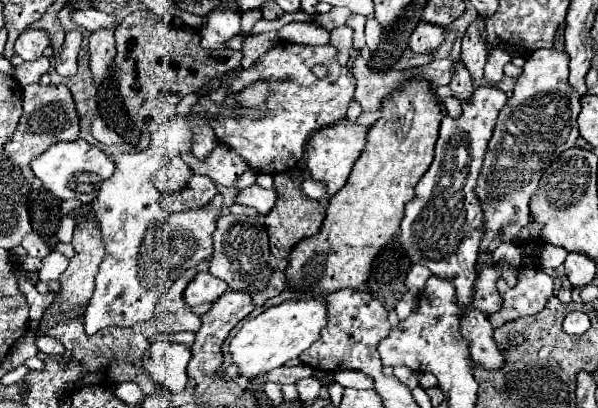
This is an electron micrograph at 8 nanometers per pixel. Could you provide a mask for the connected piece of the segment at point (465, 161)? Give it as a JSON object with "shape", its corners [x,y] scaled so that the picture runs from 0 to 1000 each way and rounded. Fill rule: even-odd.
{"shape":[[[811,206],[794,216],[784,245],[771,245],[774,270],[764,289],[754,289],[751,279],[741,284],[727,358],[727,392],[694,456],[694,485],[677,505],[677,534],[667,574],[667,593],[674,598],[681,627],[687,627],[691,647],[707,647],[724,676],[761,696],[768,755],[774,755],[771,814],[784,838],[788,877],[818,907],[838,902],[841,873],[824,838],[824,804],[814,789],[814,775],[788,755],[798,676],[794,642],[808,583],[808,515],[801,510],[801,485],[794,480],[794,451],[801,441],[828,294],[844,250],[848,235],[838,216]]]}

